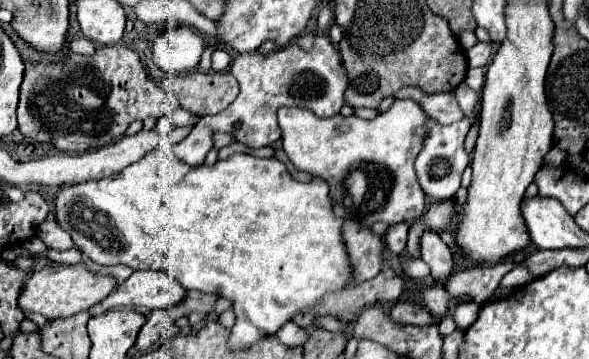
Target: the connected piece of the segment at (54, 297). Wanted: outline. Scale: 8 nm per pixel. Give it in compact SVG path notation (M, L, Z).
M51 264L41 270L35 270L31 274L31 278L27 280L27 284L23 286L23 290L19 294L17 304L19 304L21 312L37 312L37 314L47 316L49 320L67 318L67 316L83 312L83 310L91 308L93 304L101 302L105 296L111 294L111 290L115 286L117 286L117 282L113 278L93 274L83 264L75 264L75 266Z

